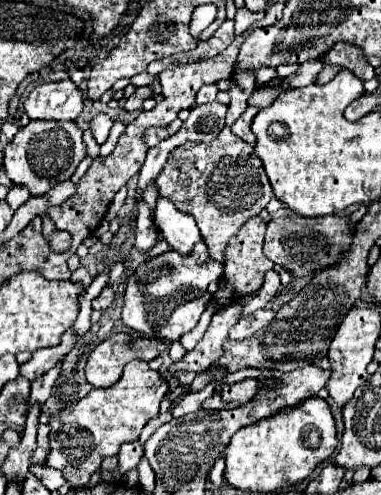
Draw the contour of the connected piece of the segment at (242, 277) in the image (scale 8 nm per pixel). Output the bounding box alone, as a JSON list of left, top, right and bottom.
[179,215,273,351]

